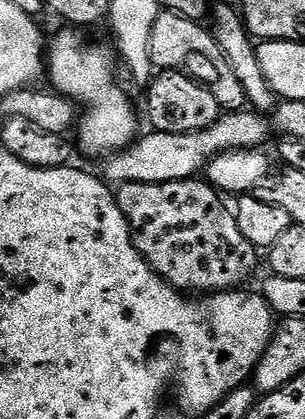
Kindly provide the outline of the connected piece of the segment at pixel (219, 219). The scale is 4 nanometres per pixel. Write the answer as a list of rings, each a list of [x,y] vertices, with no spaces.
[[[200,178],[165,184],[130,182],[119,185],[114,195],[128,219],[132,244],[144,255],[145,262],[169,284],[185,294],[211,294],[247,285],[244,283],[256,268],[258,249],[244,237],[242,230],[238,230],[235,211],[229,205],[228,208],[224,205],[225,197],[211,184]]]

